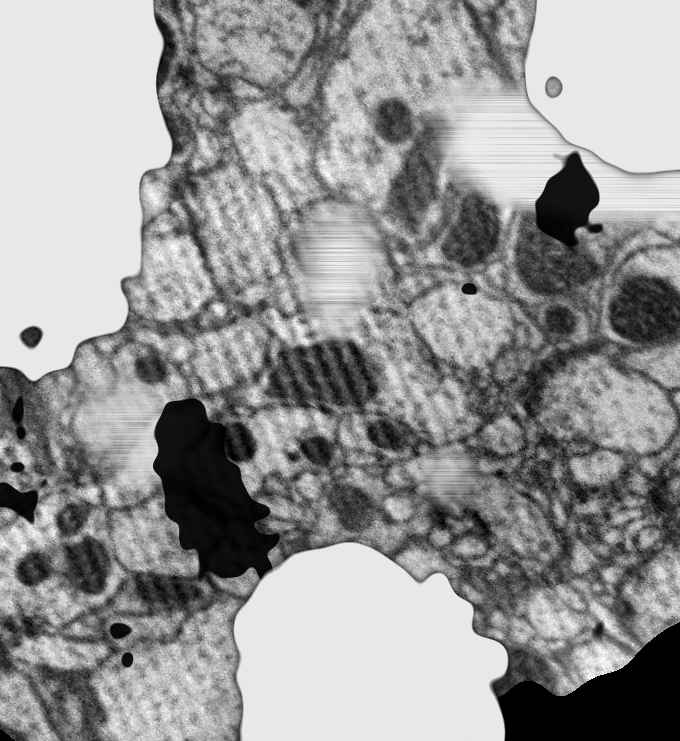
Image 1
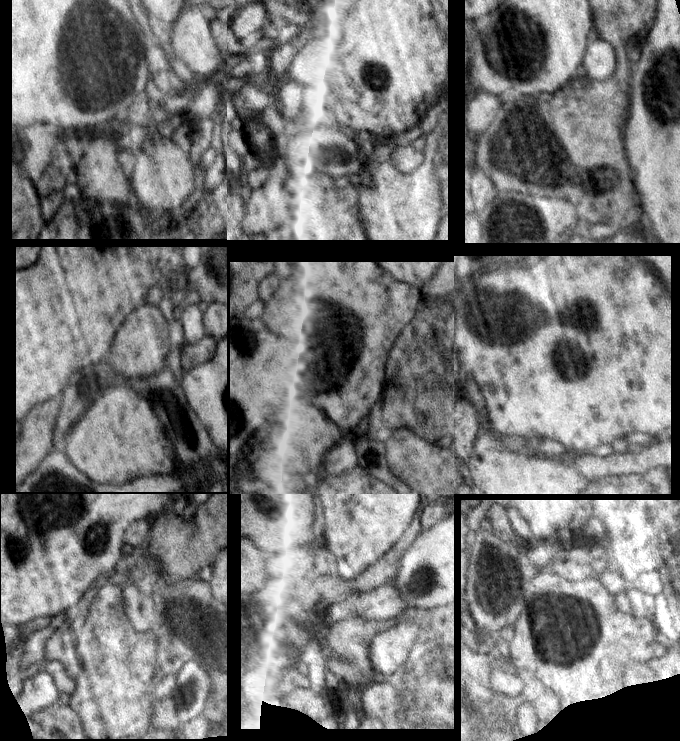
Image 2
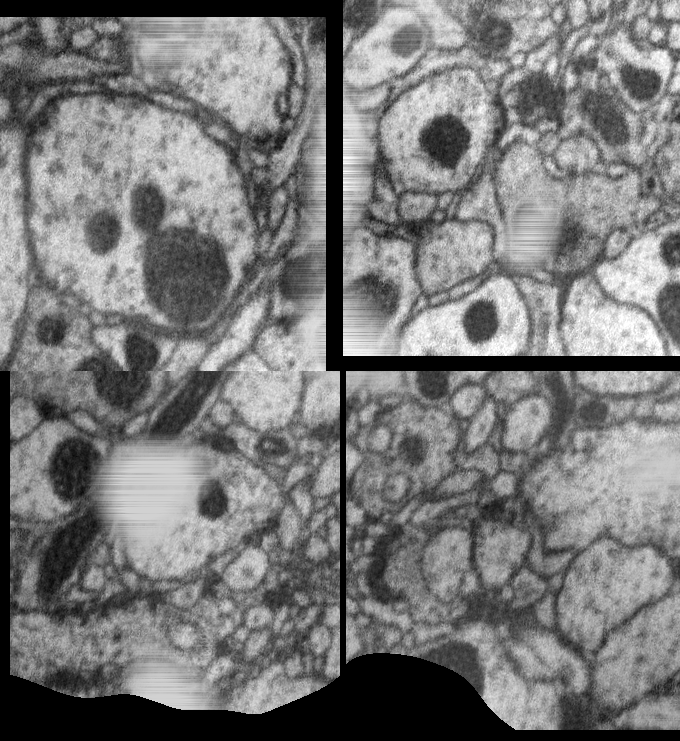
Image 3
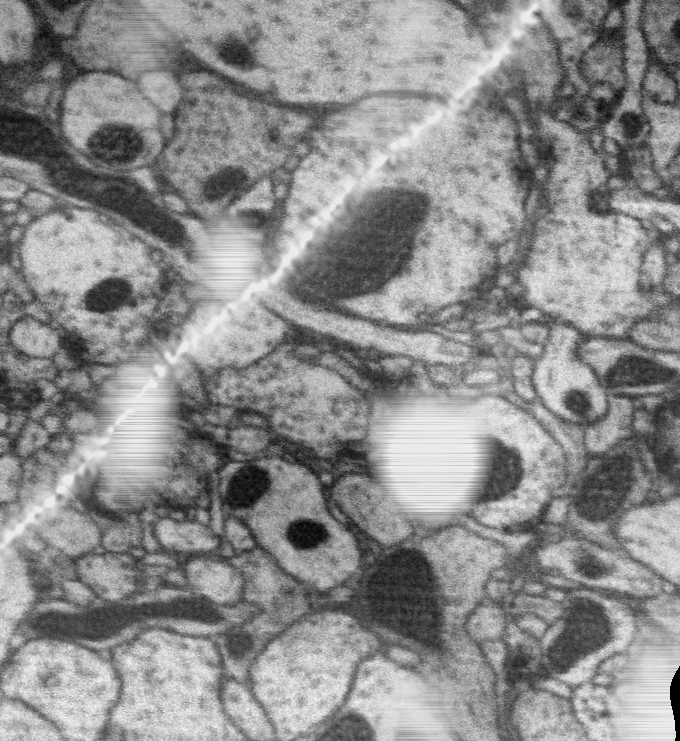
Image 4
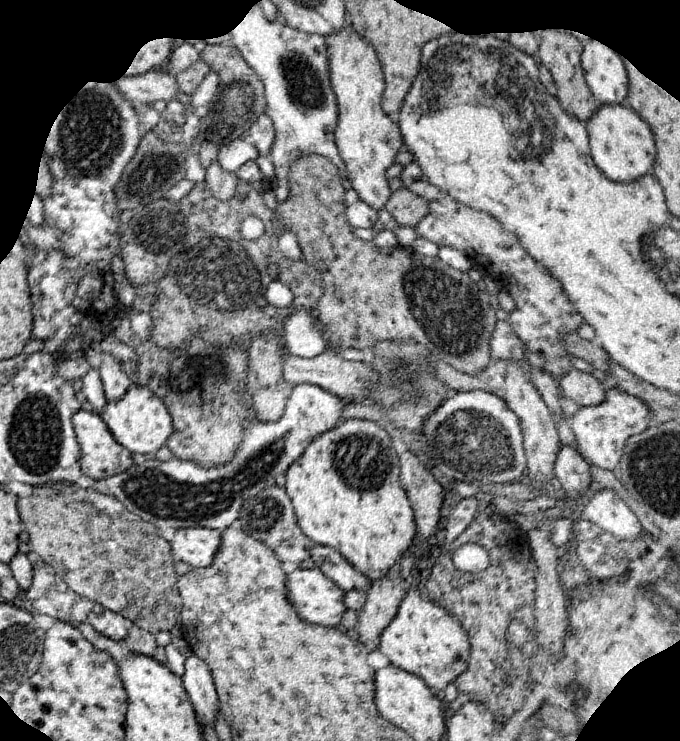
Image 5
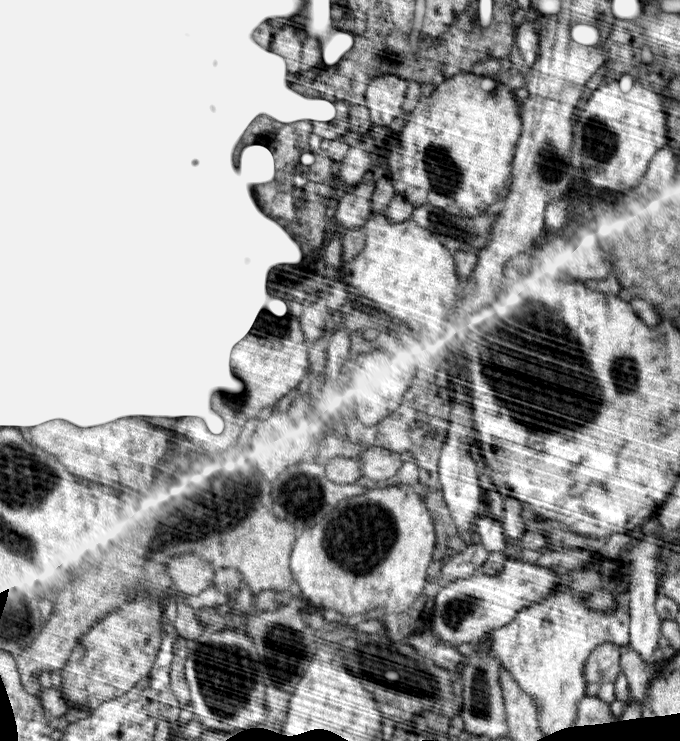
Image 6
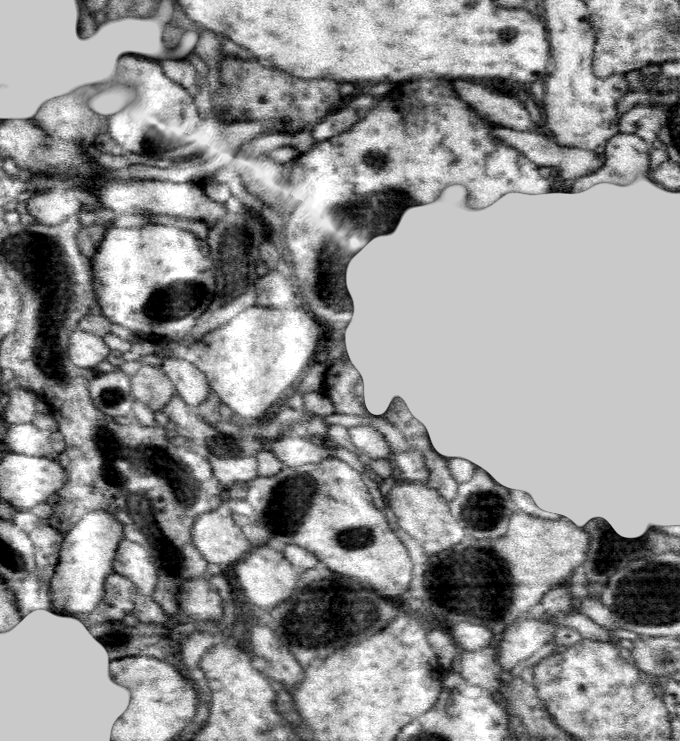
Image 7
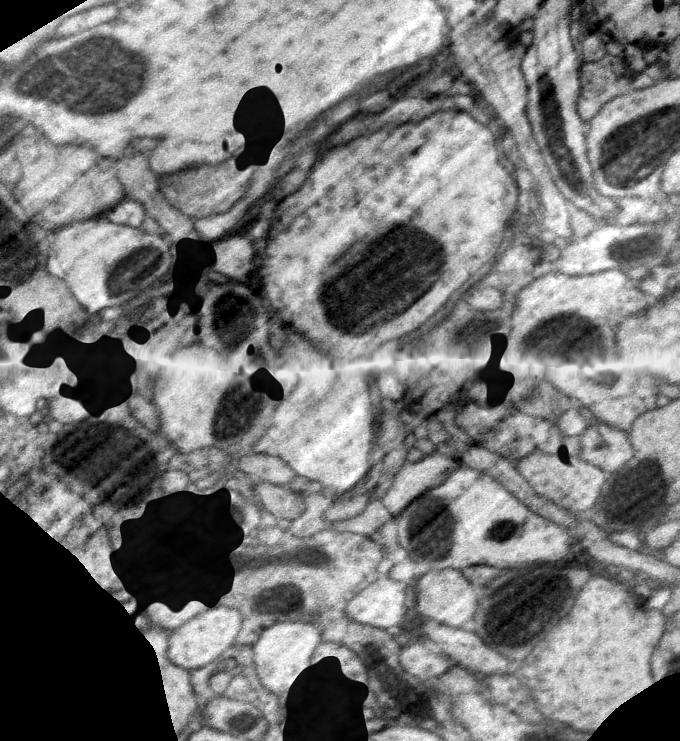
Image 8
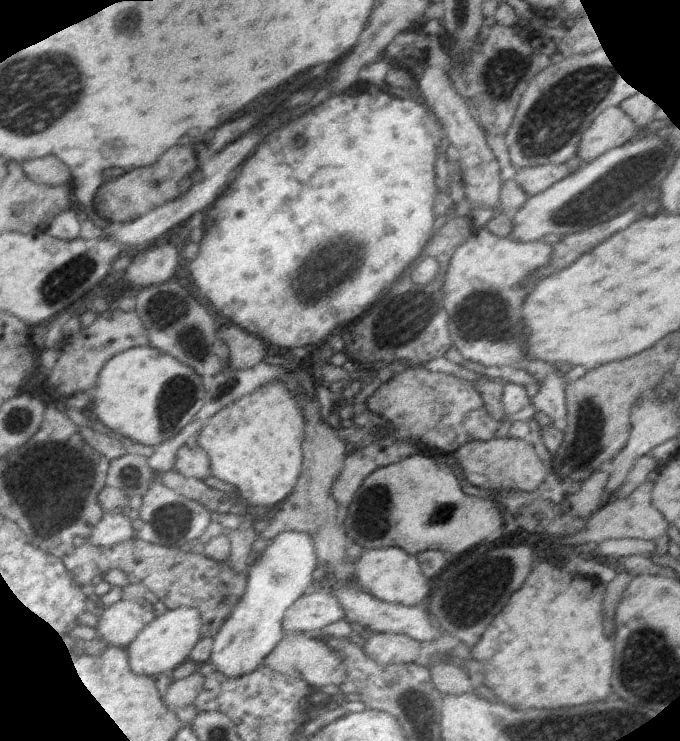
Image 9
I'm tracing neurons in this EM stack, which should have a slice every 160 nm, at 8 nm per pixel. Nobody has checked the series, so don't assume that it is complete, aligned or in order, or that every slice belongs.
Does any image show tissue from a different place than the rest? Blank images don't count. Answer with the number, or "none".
5

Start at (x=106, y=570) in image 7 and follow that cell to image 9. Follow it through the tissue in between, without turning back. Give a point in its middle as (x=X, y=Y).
(x=283, y=575)

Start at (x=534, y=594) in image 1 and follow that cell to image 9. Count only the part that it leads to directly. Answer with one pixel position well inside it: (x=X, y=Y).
(x=121, y=623)

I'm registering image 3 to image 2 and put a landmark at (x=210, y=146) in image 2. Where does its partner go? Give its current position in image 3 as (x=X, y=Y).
(x=376, y=544)

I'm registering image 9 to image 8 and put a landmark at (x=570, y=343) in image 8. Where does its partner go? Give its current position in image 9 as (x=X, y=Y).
(x=506, y=311)

